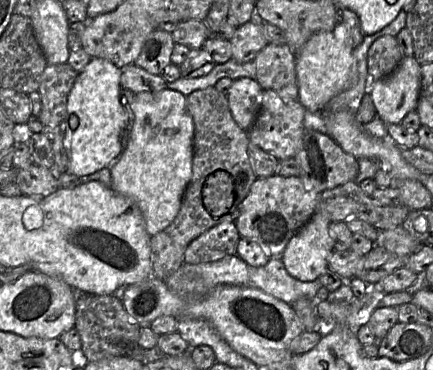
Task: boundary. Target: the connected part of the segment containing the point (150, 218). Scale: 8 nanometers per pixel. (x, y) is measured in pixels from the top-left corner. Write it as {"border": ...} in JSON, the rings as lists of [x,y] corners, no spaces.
{"border":[[[167,88],[158,93],[135,94],[132,110],[134,123],[126,148],[111,169],[111,188],[136,203],[143,214],[147,233],[154,236],[168,227],[175,219],[191,180],[194,122],[187,109],[186,96]]]}

